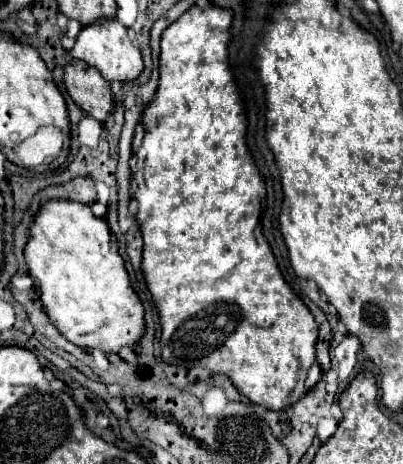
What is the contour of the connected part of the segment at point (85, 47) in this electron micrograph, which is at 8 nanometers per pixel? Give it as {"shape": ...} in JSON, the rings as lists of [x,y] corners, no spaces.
{"shape":[[[101,19],[97,23],[85,25],[71,49],[73,59],[83,59],[87,65],[99,69],[99,73],[107,81],[133,81],[143,71],[143,59],[135,43],[129,39],[127,27],[123,27],[117,19]]]}

